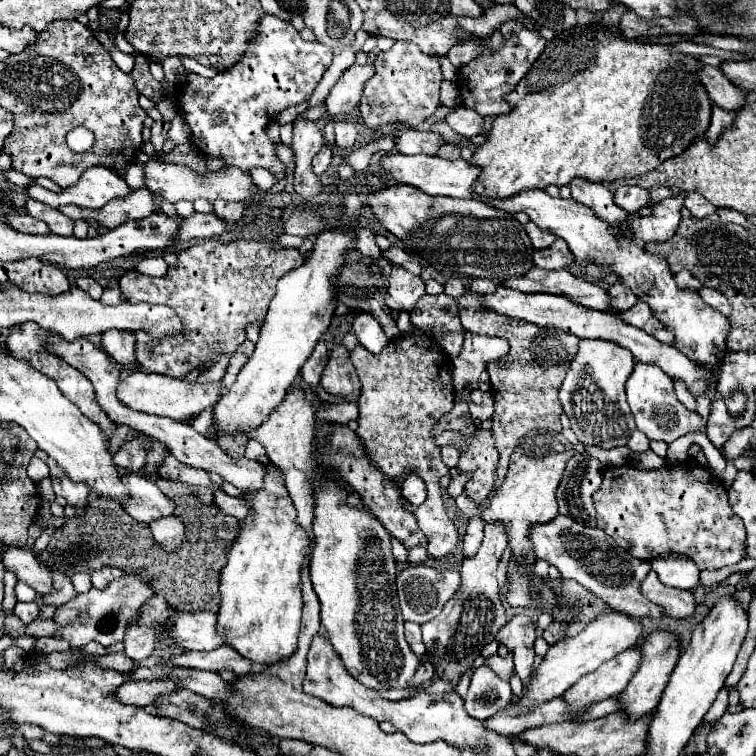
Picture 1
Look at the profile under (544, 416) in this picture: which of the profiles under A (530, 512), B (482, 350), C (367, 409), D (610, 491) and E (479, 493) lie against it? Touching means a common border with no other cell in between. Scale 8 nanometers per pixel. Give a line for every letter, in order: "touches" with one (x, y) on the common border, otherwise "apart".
A: touches (515, 449)
B: touches (493, 336)
C: touches (459, 316)
D: apart
E: touches (497, 461)

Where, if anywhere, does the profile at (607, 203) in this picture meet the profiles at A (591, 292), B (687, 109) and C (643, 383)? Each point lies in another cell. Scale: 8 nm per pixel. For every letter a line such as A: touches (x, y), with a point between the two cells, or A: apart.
A: apart
B: touches (587, 180)
C: apart

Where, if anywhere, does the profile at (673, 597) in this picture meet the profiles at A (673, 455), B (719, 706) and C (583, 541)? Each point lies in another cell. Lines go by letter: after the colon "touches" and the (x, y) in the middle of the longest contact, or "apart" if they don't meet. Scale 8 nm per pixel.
A: apart
B: apart
C: touches (647, 598)

